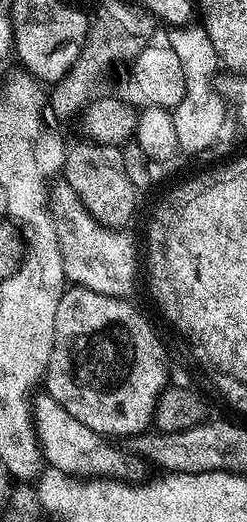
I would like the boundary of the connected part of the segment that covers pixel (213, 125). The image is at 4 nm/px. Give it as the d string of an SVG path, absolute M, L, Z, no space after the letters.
M180 26L171 29L168 40L168 47L174 51L176 58L180 58L184 66L186 93L180 103L172 109L176 138L183 153L202 152L205 148L212 147L222 132L222 122L226 118L226 112L228 116L227 105L220 99L212 83L214 70L220 66L218 51L212 46L210 36L199 27L198 29L194 27Z

